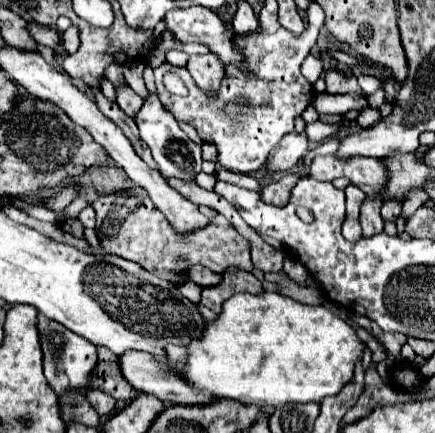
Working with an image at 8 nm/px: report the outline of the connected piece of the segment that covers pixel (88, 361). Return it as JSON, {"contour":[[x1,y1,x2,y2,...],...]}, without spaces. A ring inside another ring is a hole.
{"contour":[[38,314,38,332,44,352,44,374,48,378,48,384,56,394,66,392,68,388,76,388,86,392,90,388,90,372,96,364,96,346,90,346,82,336,70,334,64,326,58,326,58,322,50,322,50,318,42,318]]}

